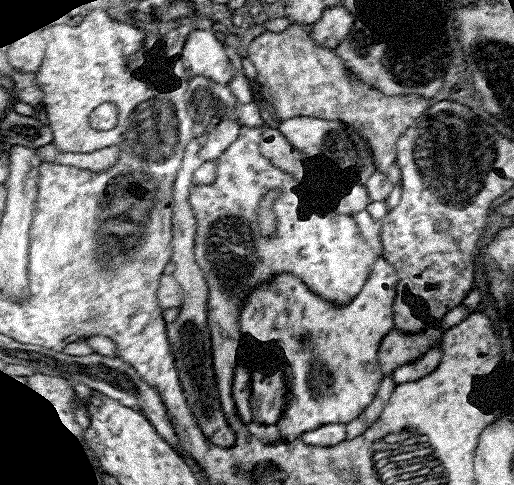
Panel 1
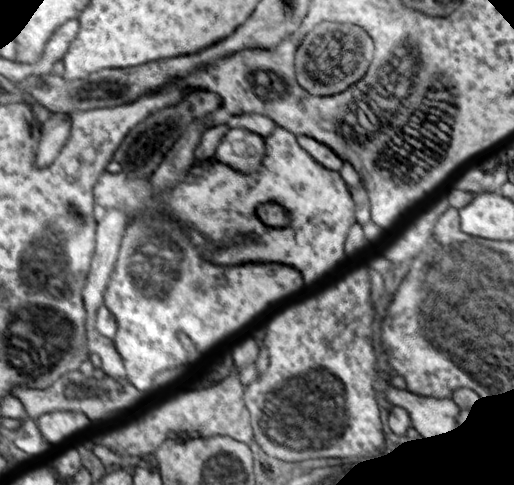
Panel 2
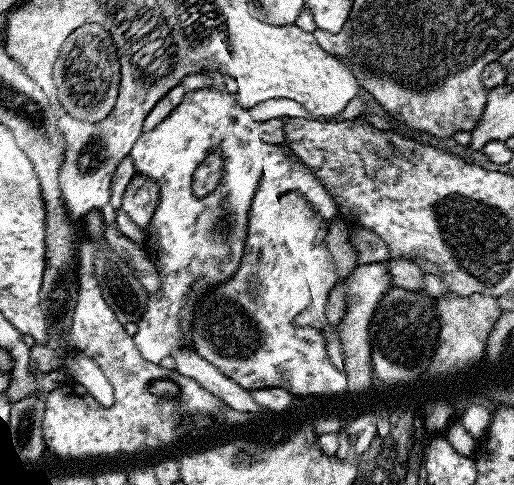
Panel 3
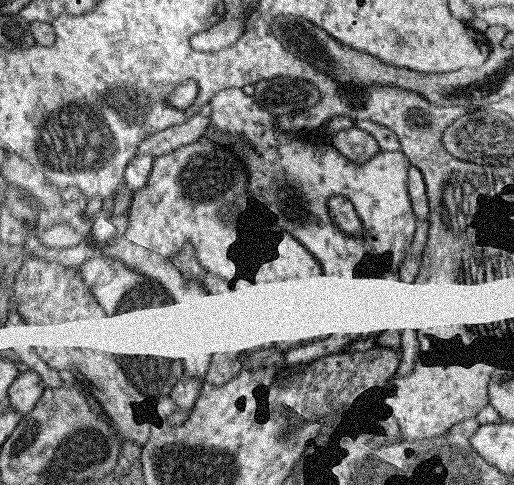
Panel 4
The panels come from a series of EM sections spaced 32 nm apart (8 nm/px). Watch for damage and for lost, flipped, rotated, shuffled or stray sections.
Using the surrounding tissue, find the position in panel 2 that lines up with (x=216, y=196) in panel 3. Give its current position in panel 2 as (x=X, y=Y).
(x=259, y=227)

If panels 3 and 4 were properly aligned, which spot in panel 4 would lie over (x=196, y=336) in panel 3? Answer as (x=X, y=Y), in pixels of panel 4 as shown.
(x=220, y=143)

